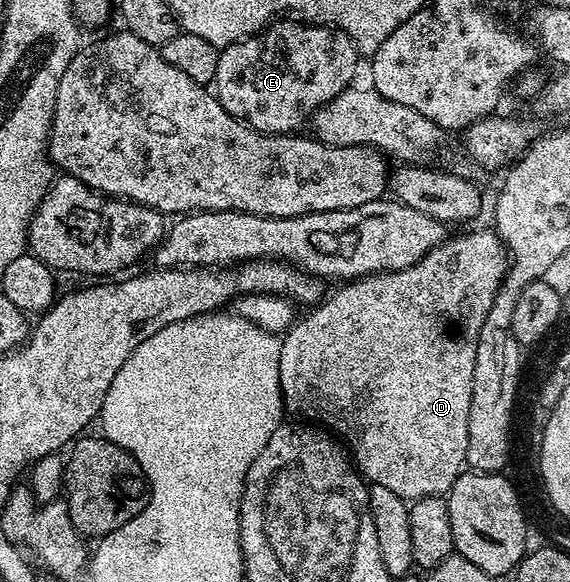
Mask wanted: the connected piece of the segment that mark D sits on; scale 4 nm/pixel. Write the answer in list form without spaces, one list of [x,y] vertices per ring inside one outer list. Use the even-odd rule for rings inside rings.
[[[494,229],[475,230],[472,234],[448,237],[409,268],[368,274],[366,278],[357,278],[340,285],[343,287],[336,294],[328,293],[322,302],[307,312],[304,318],[302,315],[291,329],[282,335],[279,379],[286,413],[300,414],[303,417],[300,419],[310,420],[312,423],[320,422],[315,424],[320,427],[328,426],[323,427],[328,431],[339,430],[338,437],[345,443],[354,465],[371,486],[390,488],[404,500],[446,495],[462,472],[469,448],[469,404],[473,396],[473,364],[477,360],[477,336],[481,332],[481,324],[485,324],[485,316],[489,316],[489,308],[493,308],[493,298],[497,296],[503,278],[507,275],[508,261],[507,247]]]

